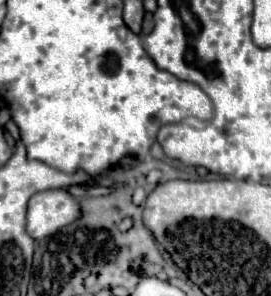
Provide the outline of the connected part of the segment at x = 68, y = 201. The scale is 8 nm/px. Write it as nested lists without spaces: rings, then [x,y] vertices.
[[[65,190],[37,192],[27,208],[27,234],[35,240],[55,234],[59,228],[71,224],[81,216],[77,198]]]

